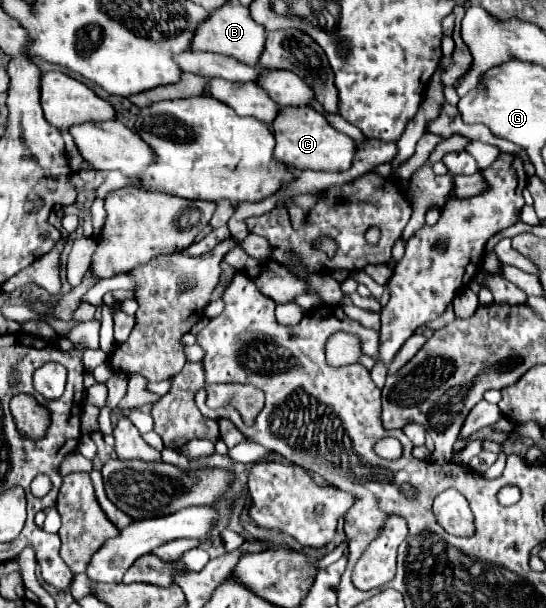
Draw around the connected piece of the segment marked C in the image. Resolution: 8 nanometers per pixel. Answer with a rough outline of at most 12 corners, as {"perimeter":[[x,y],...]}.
{"perimeter":[[311,106],[281,108],[275,158],[345,172],[357,144]]}

